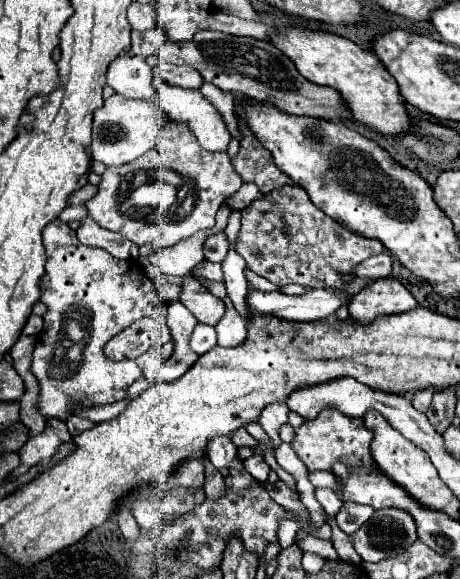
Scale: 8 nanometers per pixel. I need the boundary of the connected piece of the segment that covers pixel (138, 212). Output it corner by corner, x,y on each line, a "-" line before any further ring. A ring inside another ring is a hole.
162,111
162,115
166,119
166,125
164,125
164,131
160,132
154,149
136,159
134,163
126,163
120,167
106,167
106,171
102,173
102,181
98,185
98,193
90,201
86,201
88,217
92,221
96,221
100,227
118,231
124,237
128,237
130,241
134,241
136,245
148,243
154,249
172,247
178,241
188,239
196,231
214,227
214,215
220,209
220,205
224,203
224,199
234,195
240,189
240,185
244,183
242,177
234,171
228,153
204,151
198,145
192,131
188,129
188,125
174,123
164,111
-
150,169
172,169
180,177
194,181
194,195
190,195
190,199
186,199
188,205
182,205
178,201
178,203
170,205
166,211
152,209
152,207
142,207
142,209
126,207
124,205
126,193
122,193
122,191
132,183
132,177
136,175
136,171
150,171

